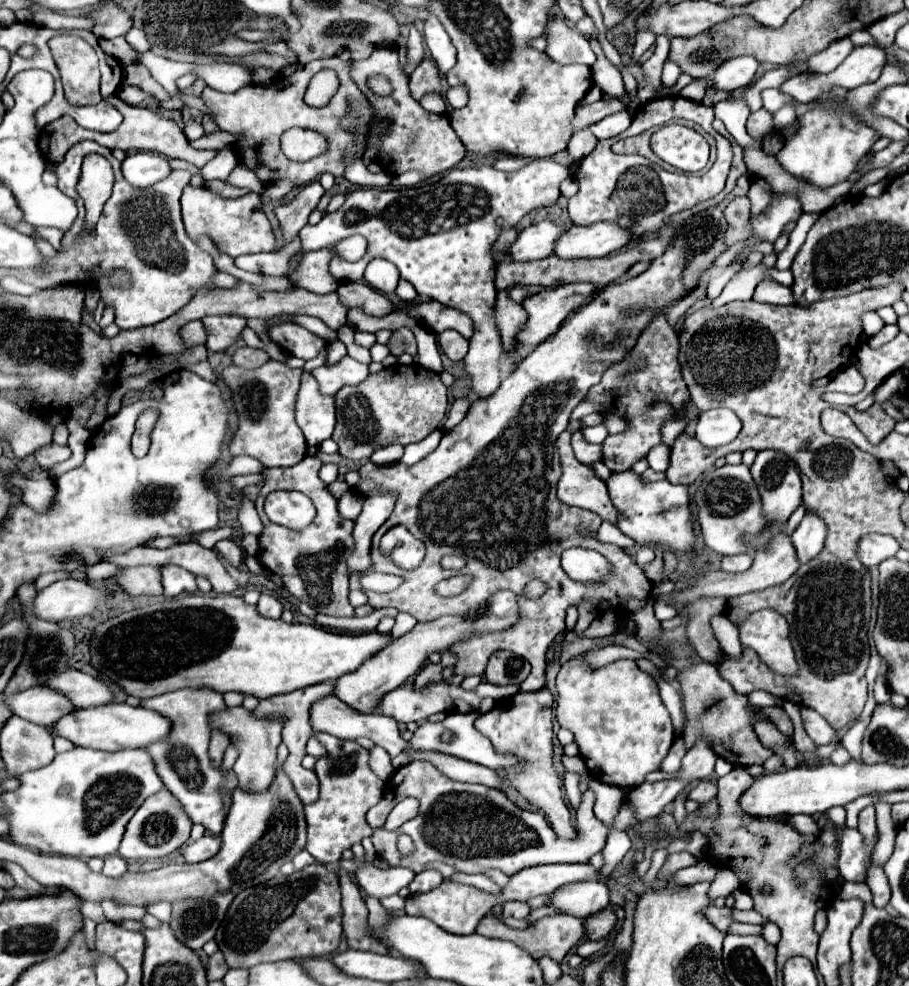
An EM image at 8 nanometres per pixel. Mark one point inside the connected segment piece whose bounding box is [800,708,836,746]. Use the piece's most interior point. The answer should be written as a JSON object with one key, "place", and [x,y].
{"place":[818,729]}

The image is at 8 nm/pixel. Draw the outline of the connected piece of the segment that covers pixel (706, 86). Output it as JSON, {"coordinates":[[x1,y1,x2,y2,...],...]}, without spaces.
{"coordinates":[[694,80,694,82,688,84,684,90,680,90,680,96,700,102,702,96,704,96,710,88,712,88,712,82,710,82,710,80]]}

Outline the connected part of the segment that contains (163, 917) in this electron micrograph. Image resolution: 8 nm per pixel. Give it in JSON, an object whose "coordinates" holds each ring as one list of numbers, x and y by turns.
{"coordinates":[[158,900,158,902,150,902,144,906,148,910,148,914,156,916,160,922,168,922,170,920,170,902,166,900]]}

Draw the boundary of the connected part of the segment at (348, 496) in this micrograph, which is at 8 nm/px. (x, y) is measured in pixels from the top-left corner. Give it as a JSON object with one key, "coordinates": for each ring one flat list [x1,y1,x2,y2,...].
{"coordinates":[[348,490,342,496,342,500,338,500,338,512,340,512,340,516,342,518,350,518,350,520,358,518,358,512,362,510,362,500,364,500,364,496,356,494,354,490]]}

